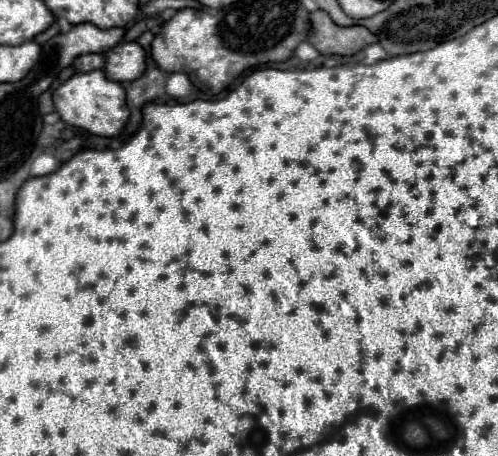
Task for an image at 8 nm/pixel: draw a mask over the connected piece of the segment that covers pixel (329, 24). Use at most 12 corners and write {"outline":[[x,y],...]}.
{"outline":[[311,15],[309,43],[323,55],[355,55],[379,37]]}

